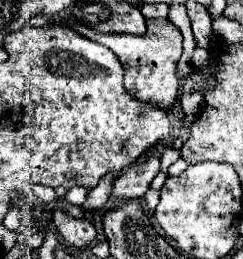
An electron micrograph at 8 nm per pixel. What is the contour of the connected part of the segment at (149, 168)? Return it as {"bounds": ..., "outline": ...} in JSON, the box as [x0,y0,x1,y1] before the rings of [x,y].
{"bounds":[104,157,160,211],"outline":[[[148,157],[140,163],[136,163],[136,167],[128,167],[128,171],[122,171],[114,179],[112,193],[110,193],[104,209],[110,211],[110,209],[118,207],[118,201],[142,197],[150,189],[150,181],[156,177],[158,167],[160,167],[160,159]]]}

